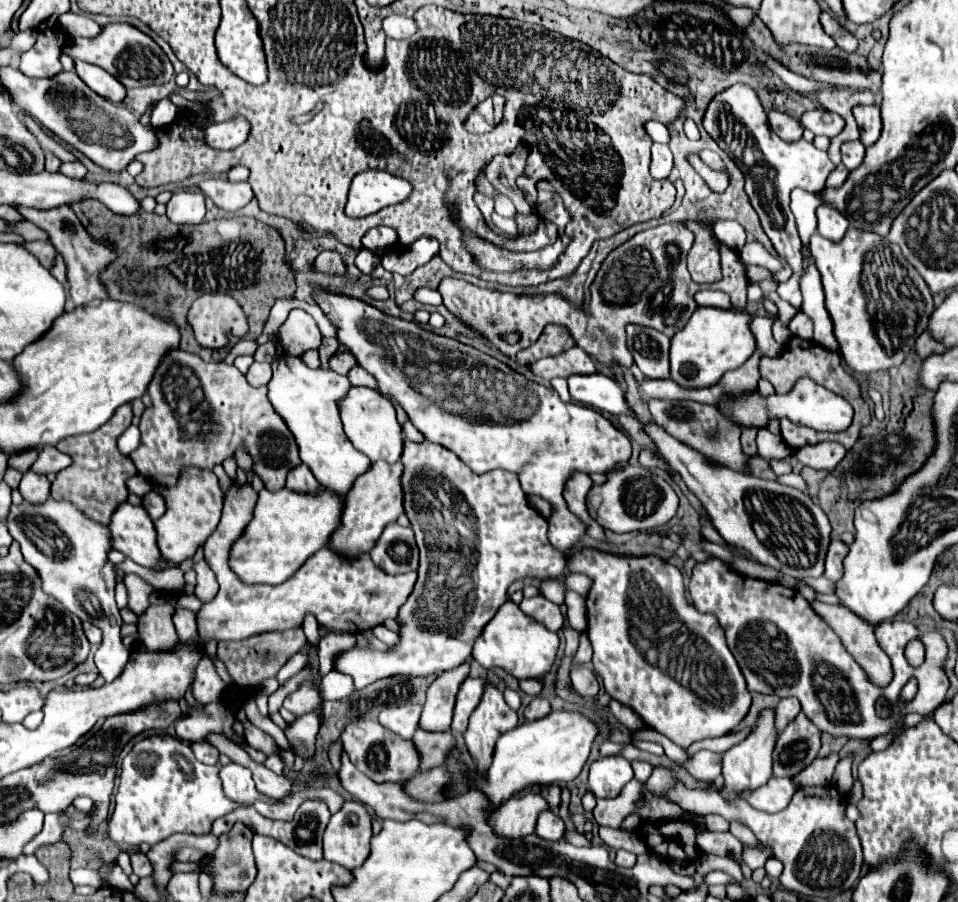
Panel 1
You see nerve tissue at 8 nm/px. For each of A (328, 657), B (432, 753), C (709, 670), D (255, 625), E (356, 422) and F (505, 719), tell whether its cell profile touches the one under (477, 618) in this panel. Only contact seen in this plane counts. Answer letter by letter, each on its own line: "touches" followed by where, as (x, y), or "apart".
A: touches (339, 654)
B: apart
C: touches (565, 563)
D: touches (407, 598)
E: touches (402, 450)
F: apart

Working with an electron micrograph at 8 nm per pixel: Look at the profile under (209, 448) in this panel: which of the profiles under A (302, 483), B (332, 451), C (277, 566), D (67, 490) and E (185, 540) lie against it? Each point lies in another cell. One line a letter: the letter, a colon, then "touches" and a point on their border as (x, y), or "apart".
A: touches (289, 472)
B: touches (283, 423)
C: touches (273, 490)
D: touches (133, 463)
E: touches (181, 472)

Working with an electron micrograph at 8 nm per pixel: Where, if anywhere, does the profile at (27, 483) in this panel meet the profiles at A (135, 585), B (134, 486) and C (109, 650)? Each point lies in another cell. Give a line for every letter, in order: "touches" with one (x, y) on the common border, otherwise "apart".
A: apart
B: apart
C: touches (36, 503)

